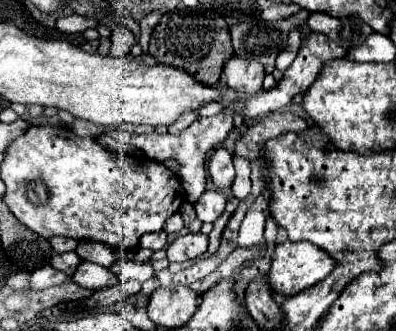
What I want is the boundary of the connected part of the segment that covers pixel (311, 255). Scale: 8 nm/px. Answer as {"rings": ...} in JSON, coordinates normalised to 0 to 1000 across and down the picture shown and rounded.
{"rings":[[[720,725],[694,743],[679,858],[705,888],[755,888],[836,828],[846,785],[785,731]]]}

